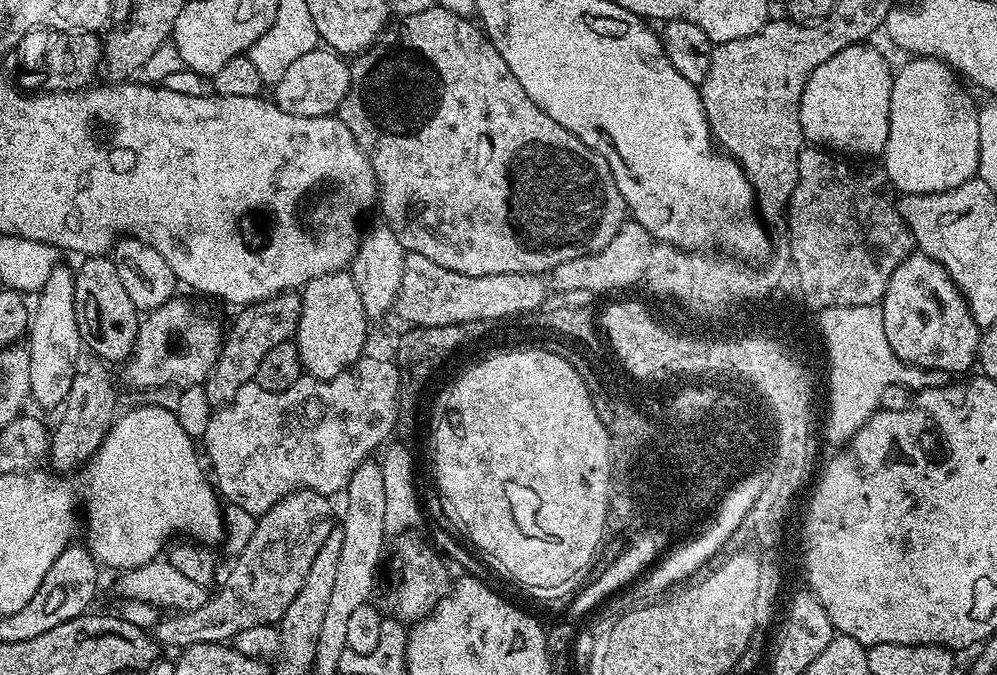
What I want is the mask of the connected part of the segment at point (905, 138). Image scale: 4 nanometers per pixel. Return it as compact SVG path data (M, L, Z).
M930 56L909 61L892 77L890 134L882 167L897 193L921 196L949 192L976 176L980 161L978 104L944 61Z

